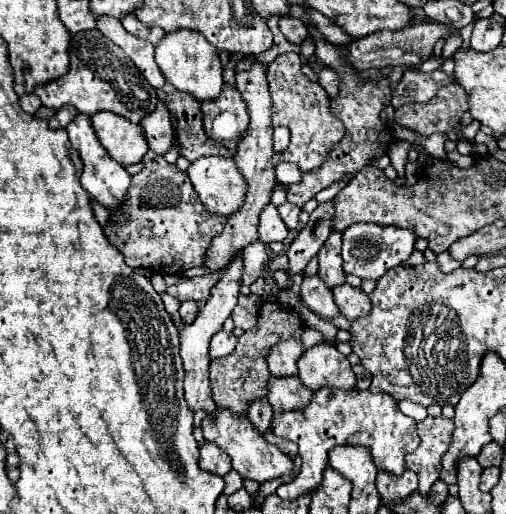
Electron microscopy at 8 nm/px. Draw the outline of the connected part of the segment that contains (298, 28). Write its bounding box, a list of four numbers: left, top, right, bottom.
[278,16,308,44]

